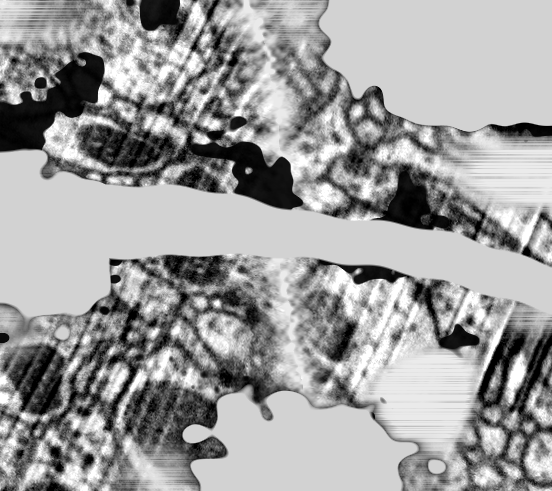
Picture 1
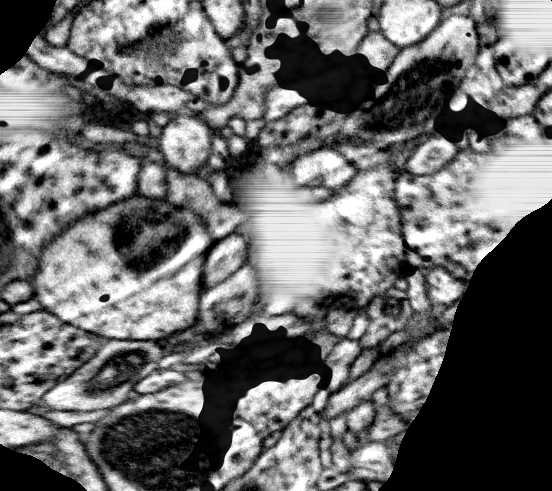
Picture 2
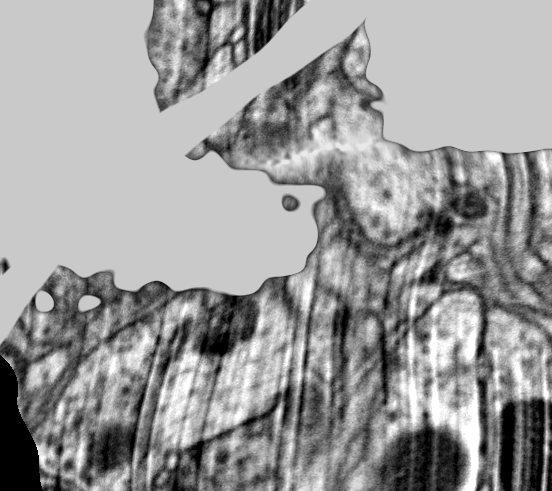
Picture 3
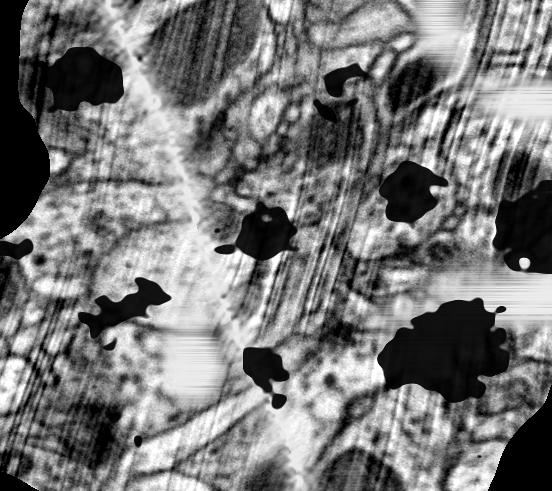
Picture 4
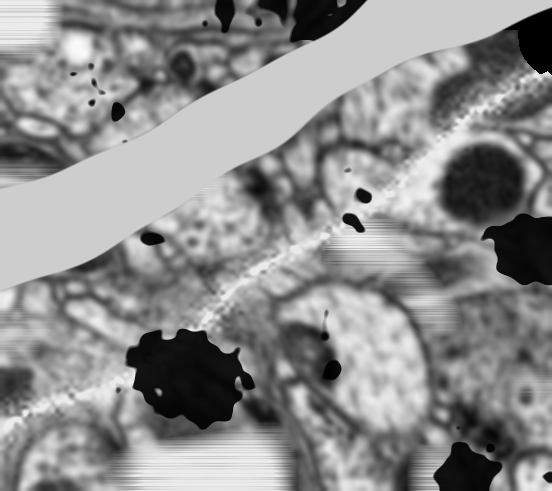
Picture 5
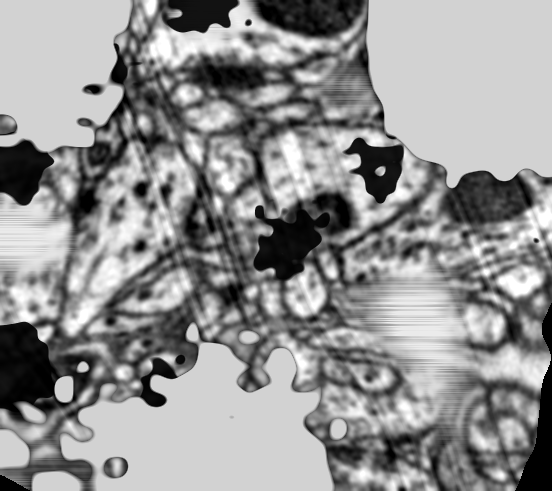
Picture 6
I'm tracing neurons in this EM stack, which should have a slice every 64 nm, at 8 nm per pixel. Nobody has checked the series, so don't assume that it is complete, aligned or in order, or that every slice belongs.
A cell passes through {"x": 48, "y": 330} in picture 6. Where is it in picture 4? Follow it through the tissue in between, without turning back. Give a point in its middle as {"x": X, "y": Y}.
{"x": 499, "y": 78}

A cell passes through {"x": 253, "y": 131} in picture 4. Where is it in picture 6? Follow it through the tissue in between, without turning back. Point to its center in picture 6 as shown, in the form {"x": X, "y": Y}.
{"x": 306, "y": 291}

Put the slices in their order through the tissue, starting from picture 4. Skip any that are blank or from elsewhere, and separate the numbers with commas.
4, 1, 3, 5, 2, 6

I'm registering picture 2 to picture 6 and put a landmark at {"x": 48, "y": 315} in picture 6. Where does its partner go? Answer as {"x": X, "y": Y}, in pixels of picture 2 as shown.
{"x": 413, "y": 184}

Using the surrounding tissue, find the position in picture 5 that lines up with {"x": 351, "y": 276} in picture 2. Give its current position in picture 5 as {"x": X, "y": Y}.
{"x": 238, "y": 199}

